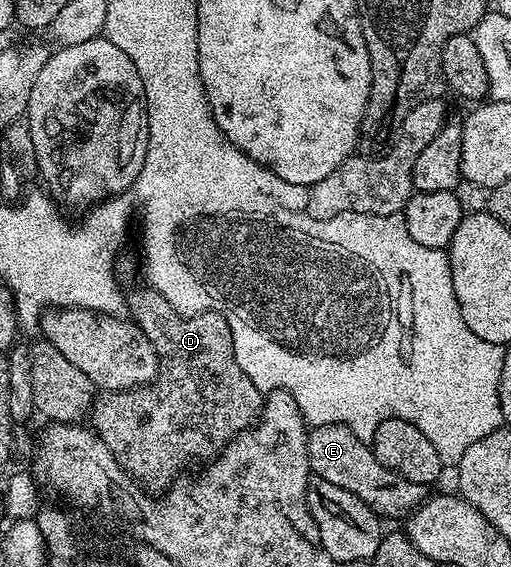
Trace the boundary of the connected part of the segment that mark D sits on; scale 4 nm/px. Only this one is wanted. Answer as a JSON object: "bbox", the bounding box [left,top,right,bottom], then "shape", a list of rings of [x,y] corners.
{"bbox":[90,291,265,490],"shape":[[[143,291],[130,296],[130,316],[154,346],[160,371],[151,384],[97,395],[90,410],[90,424],[102,442],[106,442],[110,454],[114,454],[137,484],[148,490],[167,489],[180,468],[186,467],[191,460],[207,461],[215,457],[229,440],[251,428],[264,411],[265,397],[260,388],[246,378],[246,370],[238,366],[234,358],[236,346],[232,343],[232,331],[221,312],[198,312],[195,316],[185,316],[176,312],[162,294]]]}

